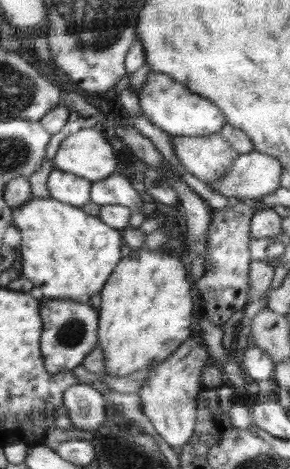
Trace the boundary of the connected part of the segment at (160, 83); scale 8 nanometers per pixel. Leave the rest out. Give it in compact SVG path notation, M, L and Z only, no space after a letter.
M156 70L148 71L138 97L143 116L170 135L204 136L218 133L226 125L226 116L214 102L191 92L174 77Z

